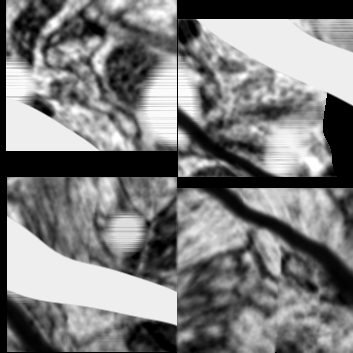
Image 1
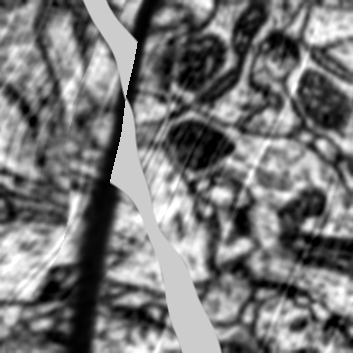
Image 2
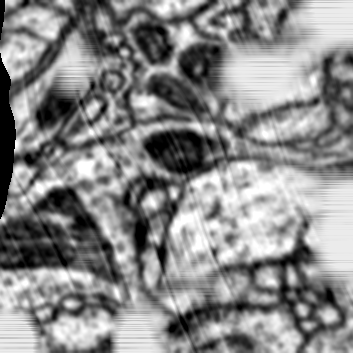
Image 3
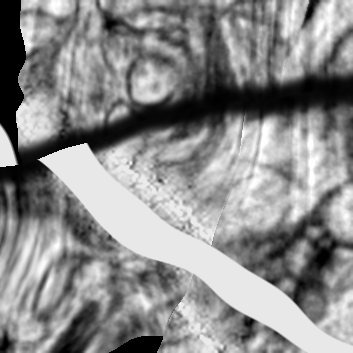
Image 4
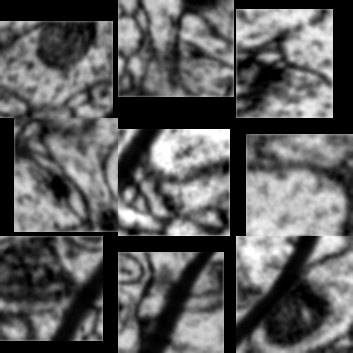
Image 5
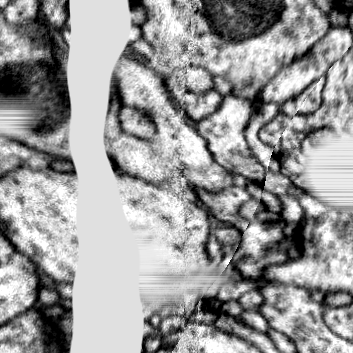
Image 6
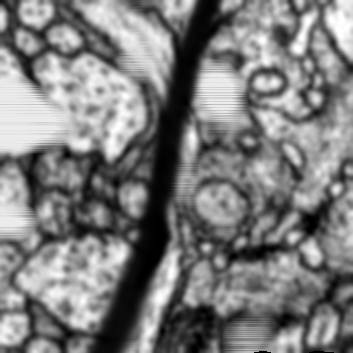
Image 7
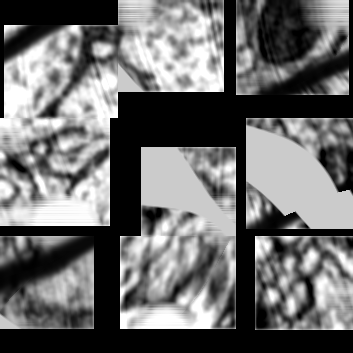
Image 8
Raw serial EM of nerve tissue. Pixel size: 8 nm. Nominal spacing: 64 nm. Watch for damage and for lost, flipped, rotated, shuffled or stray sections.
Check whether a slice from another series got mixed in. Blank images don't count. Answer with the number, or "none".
7

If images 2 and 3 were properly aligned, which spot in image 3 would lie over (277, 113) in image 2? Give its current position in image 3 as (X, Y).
(92, 116)

